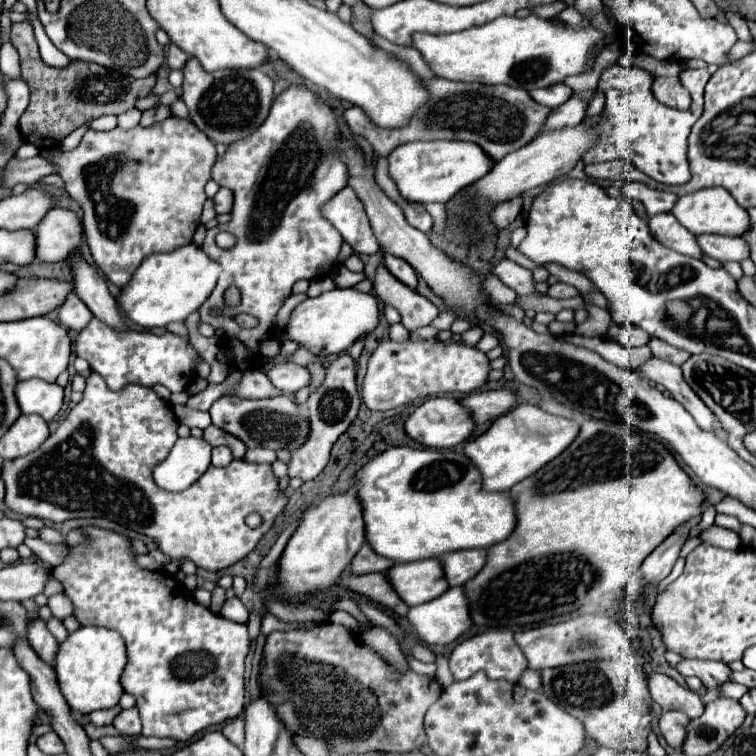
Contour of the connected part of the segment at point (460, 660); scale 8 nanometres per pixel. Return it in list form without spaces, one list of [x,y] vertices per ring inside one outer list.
[[[490,629],[476,637],[470,637],[470,639],[462,641],[460,645],[456,645],[450,655],[450,671],[456,681],[468,679],[476,671],[484,671],[490,679],[506,679],[510,683],[518,683],[518,677],[524,673],[526,667],[528,667],[528,661],[524,657],[524,653],[520,651],[520,647],[516,645],[514,633],[510,629],[500,629],[500,631]]]

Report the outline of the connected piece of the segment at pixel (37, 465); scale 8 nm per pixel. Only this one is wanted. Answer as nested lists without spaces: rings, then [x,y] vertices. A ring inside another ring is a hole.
[[[92,371],[86,379],[84,399],[68,413],[58,431],[52,433],[34,453],[14,461],[4,461],[2,481],[6,483],[6,505],[26,517],[48,519],[52,523],[76,517],[106,517],[120,525],[128,525],[132,531],[158,539],[160,549],[176,561],[190,557],[206,571],[226,569],[244,559],[256,547],[262,535],[272,527],[274,519],[284,511],[288,497],[278,491],[278,481],[272,475],[270,465],[256,465],[244,459],[234,459],[228,467],[210,467],[206,475],[186,491],[168,493],[160,489],[152,481],[152,469],[154,463],[162,461],[178,441],[176,429],[178,419],[172,405],[160,399],[150,387],[130,383],[120,391],[110,391],[104,379]],[[250,513],[262,515],[264,521],[258,529],[250,529],[244,523]]]

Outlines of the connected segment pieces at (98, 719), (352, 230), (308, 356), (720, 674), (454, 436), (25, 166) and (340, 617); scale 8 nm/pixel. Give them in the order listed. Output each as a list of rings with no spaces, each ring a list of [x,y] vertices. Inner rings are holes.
[[[116,705],[116,707],[112,707],[112,709],[94,711],[94,713],[90,713],[90,715],[88,715],[88,719],[90,719],[90,723],[92,723],[92,725],[102,727],[102,725],[110,725],[110,723],[114,721],[114,717],[116,717],[120,711],[122,711],[122,709]]]
[[[352,187],[340,189],[340,193],[336,193],[322,207],[322,215],[340,231],[340,235],[356,253],[374,255],[380,249],[368,223],[364,205]]]
[[[299,347],[290,357],[290,362],[307,366],[314,361],[317,361],[317,356],[311,354],[307,349]]]
[[[682,659],[680,663],[674,665],[674,669],[682,677],[698,677],[710,691],[714,691],[718,685],[726,683],[730,677],[730,669],[726,663],[720,661],[704,661],[704,659]]]
[[[452,397],[428,399],[406,421],[406,433],[410,439],[418,441],[420,445],[436,447],[436,449],[454,447],[454,445],[470,439],[474,429],[476,429],[476,425],[474,425],[474,421],[470,421],[470,413],[466,413],[466,409],[462,409],[462,403]]]
[[[32,157],[26,161],[18,161],[12,159],[6,165],[6,187],[14,187],[16,183],[26,183],[26,185],[34,185],[40,177],[44,175],[54,175],[58,173],[58,167],[50,161],[46,161],[44,157]]]
[[[334,611],[334,613],[330,615],[330,621],[332,621],[332,623],[340,623],[340,625],[344,625],[346,629],[358,633],[358,621],[356,621],[350,613],[346,613],[346,611]]]

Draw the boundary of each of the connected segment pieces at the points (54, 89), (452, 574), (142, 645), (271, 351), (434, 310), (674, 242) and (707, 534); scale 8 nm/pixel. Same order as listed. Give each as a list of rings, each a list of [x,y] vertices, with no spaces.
[[[14,23],[10,31],[10,41],[20,53],[22,63],[22,79],[30,87],[30,105],[20,117],[22,137],[36,145],[38,149],[54,149],[58,143],[84,125],[90,119],[102,115],[120,115],[132,107],[136,107],[138,97],[146,97],[152,93],[156,85],[156,73],[144,79],[122,77],[122,73],[114,69],[106,69],[96,63],[86,61],[70,61],[68,67],[48,67],[38,53],[38,43],[34,39],[32,25]]]
[[[464,549],[438,557],[442,561],[450,587],[470,581],[486,563],[486,549]]]
[[[90,525],[80,529],[86,541],[68,549],[66,559],[52,569],[52,577],[62,583],[64,595],[72,601],[74,617],[80,625],[116,629],[124,637],[128,663],[120,683],[122,689],[136,699],[144,735],[188,741],[212,725],[238,717],[244,707],[244,659],[250,649],[246,625],[224,619],[196,603],[190,591],[178,589],[180,585],[170,573],[140,567],[136,563],[136,551],[124,535]]]
[[[268,338],[260,343],[260,354],[266,358],[275,357],[280,350],[280,342],[277,338]]]
[[[380,263],[376,267],[376,275],[372,279],[374,291],[382,303],[392,305],[402,315],[402,325],[408,331],[416,331],[418,327],[430,325],[438,317],[438,307],[422,297],[418,291],[406,287]]]
[[[658,213],[650,217],[650,231],[662,245],[696,259],[702,257],[696,237],[686,227],[682,227],[672,213]]]
[[[712,525],[708,531],[704,531],[702,535],[702,541],[704,543],[712,543],[712,545],[718,545],[718,547],[726,547],[726,549],[738,549],[742,545],[740,537],[730,531],[730,529],[720,529],[716,525]]]

